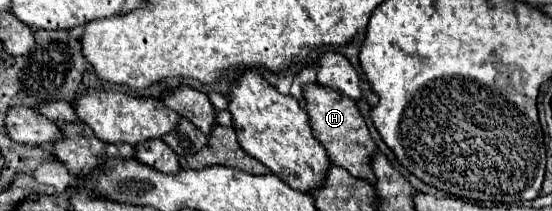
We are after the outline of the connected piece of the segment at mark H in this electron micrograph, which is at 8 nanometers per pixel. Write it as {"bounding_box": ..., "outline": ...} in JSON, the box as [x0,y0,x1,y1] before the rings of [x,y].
{"bounding_box":[302,82,376,182],"outline":[[[318,82],[304,84],[302,92],[304,92],[304,102],[306,102],[306,112],[310,116],[312,134],[326,148],[330,162],[340,168],[346,168],[354,178],[364,178],[366,182],[374,182],[370,156],[376,150],[376,144],[368,132],[364,118],[358,112],[356,102],[336,94],[334,90],[328,90],[326,86],[320,86]]]}

